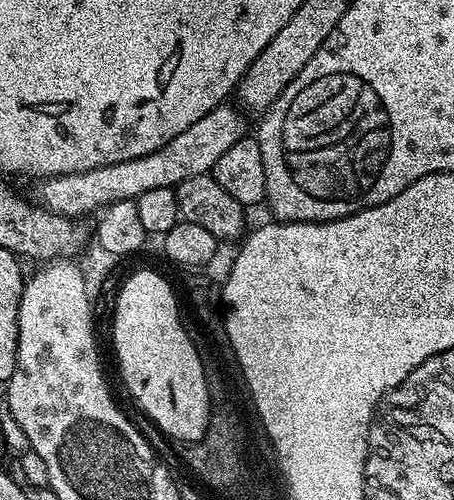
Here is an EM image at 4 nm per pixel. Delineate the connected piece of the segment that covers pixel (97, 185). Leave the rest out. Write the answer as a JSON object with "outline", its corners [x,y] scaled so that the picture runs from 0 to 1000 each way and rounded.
{"outline":[[[480,210],[469,222],[460,222],[460,230],[434,238],[425,254],[407,254],[399,270],[372,278],[363,294],[337,302],[326,314],[214,334],[192,346],[137,346],[123,354],[106,354],[88,368],[95,372],[86,378],[84,400],[137,434],[174,438],[181,436],[174,434],[181,426],[207,428],[249,402],[297,402],[319,382],[337,382],[337,374],[385,378],[403,360],[463,348],[478,318],[487,318],[487,310],[496,310],[496,302],[504,302],[504,294],[513,294],[513,286],[522,286],[546,264],[533,230],[524,226],[529,220],[511,210]]]}

